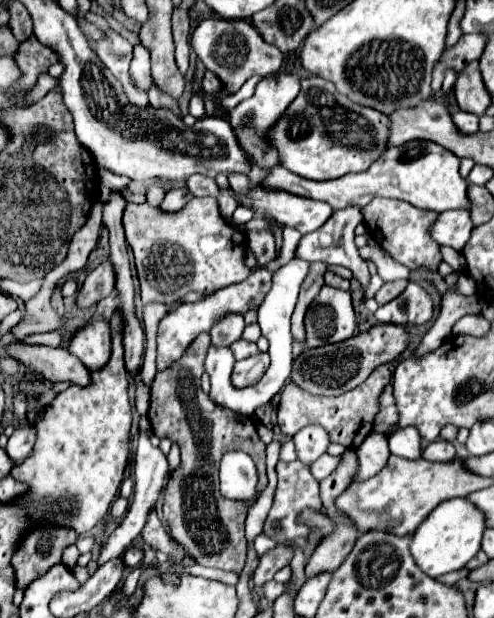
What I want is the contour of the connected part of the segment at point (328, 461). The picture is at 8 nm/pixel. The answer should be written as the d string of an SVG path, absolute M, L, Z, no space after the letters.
M324 453L316 463L312 463L312 469L318 469L320 467L320 473L316 471L316 479L324 479L324 477L328 477L336 467L338 467L338 459L336 457L332 457L332 455L328 455L328 453Z

